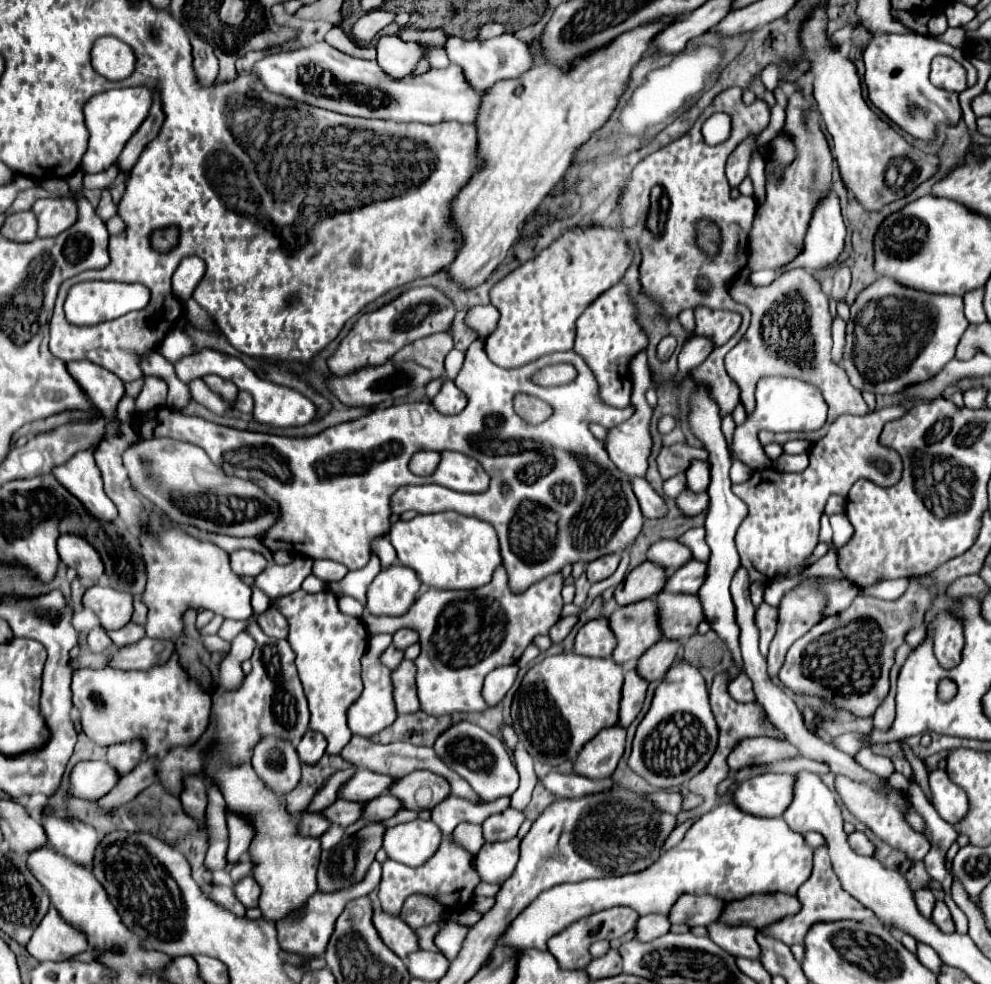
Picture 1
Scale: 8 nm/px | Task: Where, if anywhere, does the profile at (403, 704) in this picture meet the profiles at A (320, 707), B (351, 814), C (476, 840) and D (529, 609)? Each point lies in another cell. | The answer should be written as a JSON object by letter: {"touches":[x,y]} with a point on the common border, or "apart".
{"A":"apart","B":"apart","C":"apart","D":{"touches":[416,684]}}

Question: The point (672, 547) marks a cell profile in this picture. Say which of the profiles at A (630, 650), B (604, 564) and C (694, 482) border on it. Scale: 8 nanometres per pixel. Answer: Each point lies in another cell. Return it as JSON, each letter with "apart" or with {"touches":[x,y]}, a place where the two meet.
{"A":"apart","B":"apart","C":"apart"}

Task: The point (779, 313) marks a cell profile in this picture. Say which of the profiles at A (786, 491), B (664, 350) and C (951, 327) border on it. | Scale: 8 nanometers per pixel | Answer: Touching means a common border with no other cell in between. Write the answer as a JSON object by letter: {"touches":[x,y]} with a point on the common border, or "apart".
{"A":{"touches":[838,417]},"B":"apart","C":{"touches":[848,378]}}

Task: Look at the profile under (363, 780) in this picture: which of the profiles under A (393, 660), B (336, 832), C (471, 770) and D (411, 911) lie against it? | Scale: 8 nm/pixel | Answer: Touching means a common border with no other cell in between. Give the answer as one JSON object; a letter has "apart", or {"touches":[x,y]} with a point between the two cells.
{"A":"apart","B":"apart","C":"apart","D":"apart"}

